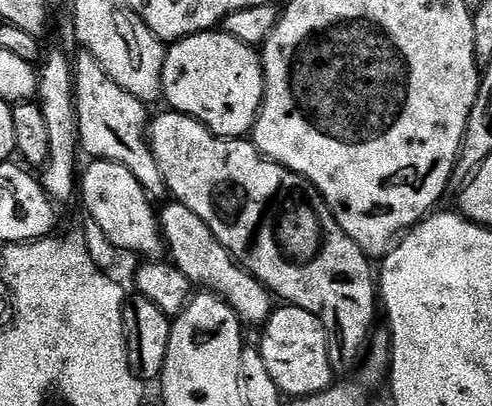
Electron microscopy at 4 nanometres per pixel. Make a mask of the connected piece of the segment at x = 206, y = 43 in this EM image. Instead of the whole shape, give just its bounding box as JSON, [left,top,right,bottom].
[161,30,263,138]

